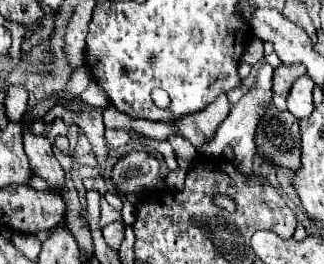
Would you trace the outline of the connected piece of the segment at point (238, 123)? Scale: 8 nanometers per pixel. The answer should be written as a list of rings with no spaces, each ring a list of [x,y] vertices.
[[[260,65],[258,75],[256,75],[256,83],[254,89],[248,91],[230,111],[230,115],[226,117],[226,121],[218,127],[214,139],[210,139],[202,149],[200,155],[214,155],[220,157],[222,151],[230,145],[234,151],[234,165],[242,171],[242,173],[252,173],[252,159],[256,157],[256,143],[254,143],[254,133],[258,127],[258,121],[262,117],[262,113],[266,111],[266,107],[272,101],[272,75],[274,75],[274,67],[272,65]]]

